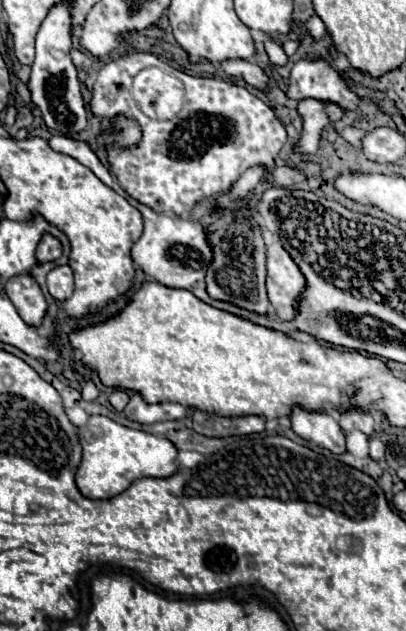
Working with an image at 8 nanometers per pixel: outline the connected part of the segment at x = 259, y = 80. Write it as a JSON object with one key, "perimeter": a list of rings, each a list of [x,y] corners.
{"perimeter":[[[224,61],[222,69],[230,77],[240,77],[244,83],[252,85],[258,91],[266,91],[270,87],[268,75],[256,63],[250,63],[250,61]]]}

